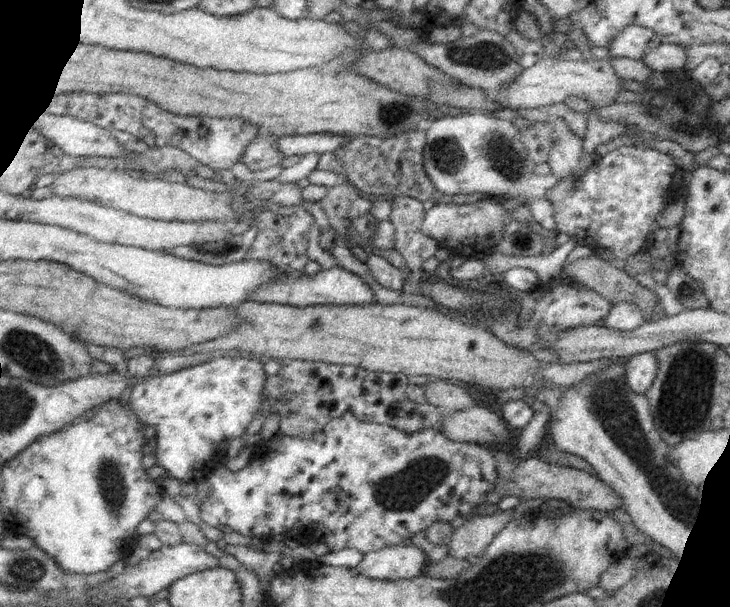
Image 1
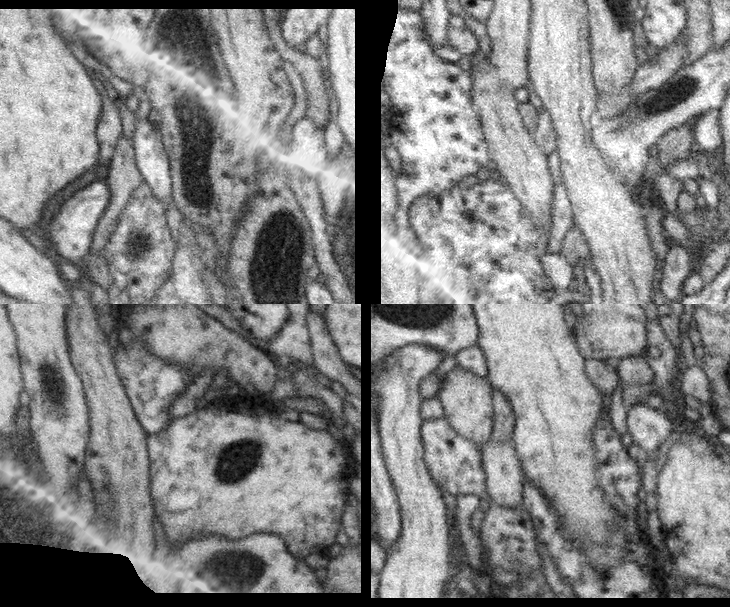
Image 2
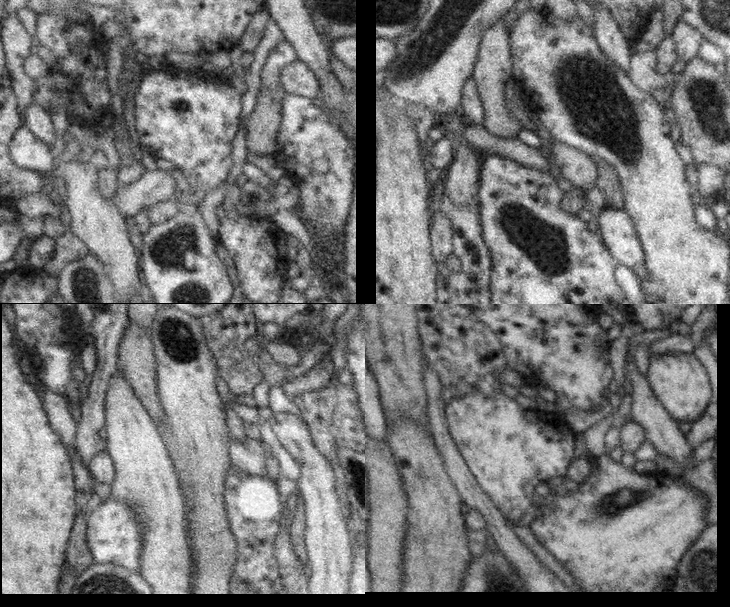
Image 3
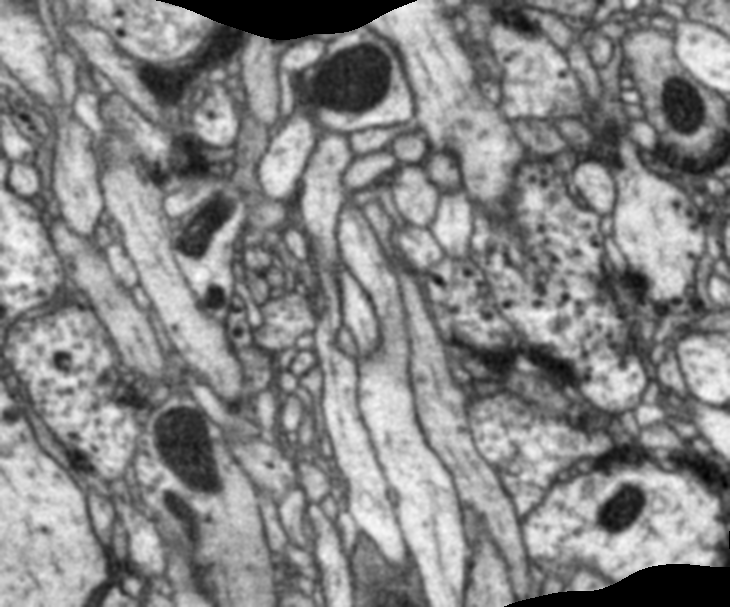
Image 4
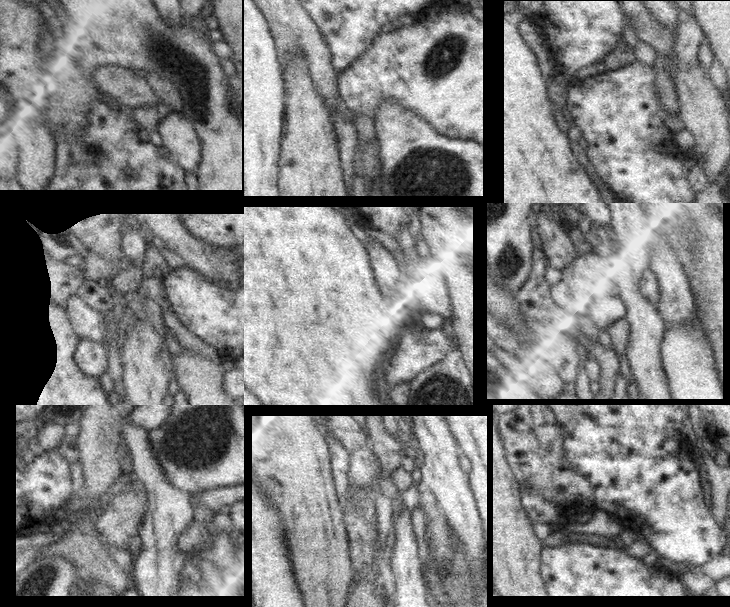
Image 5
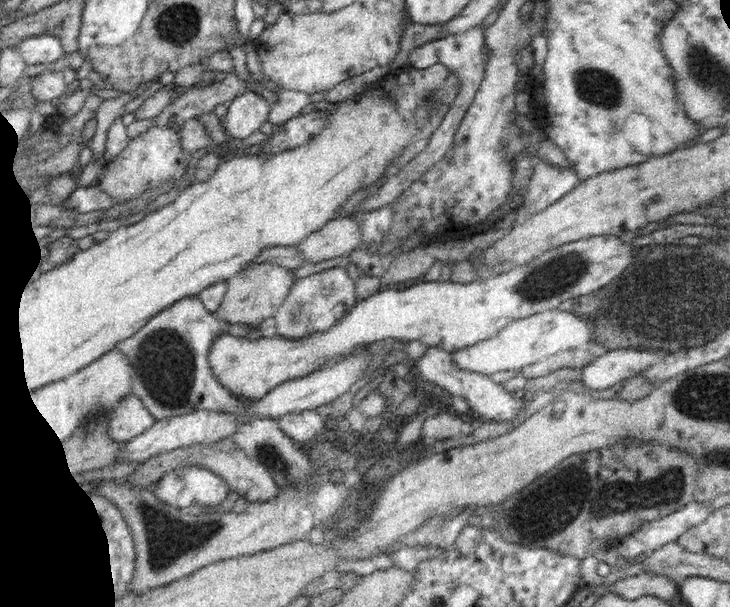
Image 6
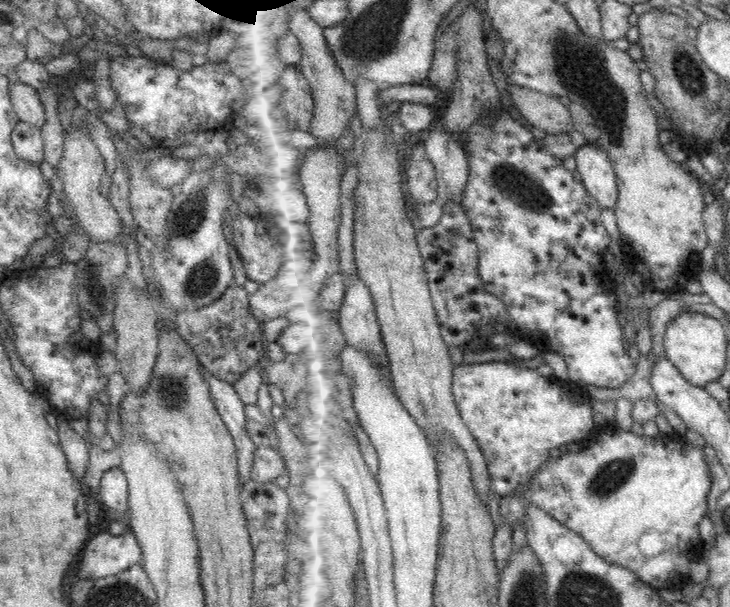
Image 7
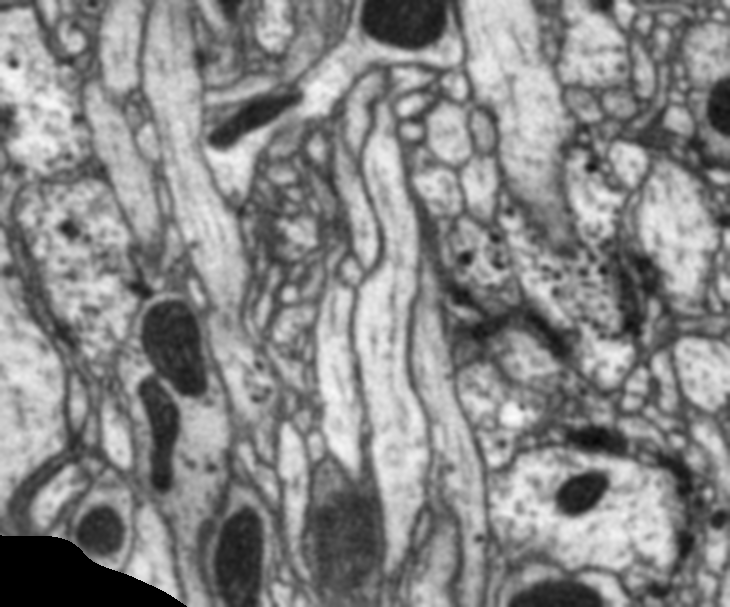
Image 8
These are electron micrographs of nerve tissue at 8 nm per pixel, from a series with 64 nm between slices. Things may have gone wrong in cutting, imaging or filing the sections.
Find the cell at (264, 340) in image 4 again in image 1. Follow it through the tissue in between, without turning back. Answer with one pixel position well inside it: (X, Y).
(406, 216)

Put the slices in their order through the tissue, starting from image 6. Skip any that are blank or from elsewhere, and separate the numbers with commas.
6, 2, 8, 4, 5, 7, 1, 3

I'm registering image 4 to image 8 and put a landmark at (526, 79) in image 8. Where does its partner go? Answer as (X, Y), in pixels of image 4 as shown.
(479, 121)

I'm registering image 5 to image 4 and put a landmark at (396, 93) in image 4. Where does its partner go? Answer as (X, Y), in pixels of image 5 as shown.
(236, 455)

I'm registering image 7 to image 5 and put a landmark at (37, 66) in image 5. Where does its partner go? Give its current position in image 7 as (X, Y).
(464, 73)

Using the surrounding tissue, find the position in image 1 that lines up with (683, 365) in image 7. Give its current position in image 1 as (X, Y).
(190, 579)

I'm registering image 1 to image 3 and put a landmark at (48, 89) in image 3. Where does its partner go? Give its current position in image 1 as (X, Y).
(686, 74)

